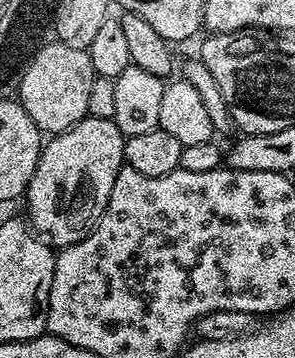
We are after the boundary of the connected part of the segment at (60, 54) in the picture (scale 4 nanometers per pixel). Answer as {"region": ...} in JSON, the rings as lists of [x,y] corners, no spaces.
{"region":[[[47,48],[41,56],[37,56],[30,72],[25,72],[16,97],[24,111],[32,115],[32,123],[36,123],[43,134],[63,133],[88,116],[88,95],[92,91],[95,76],[89,52],[75,51],[74,48]]]}

